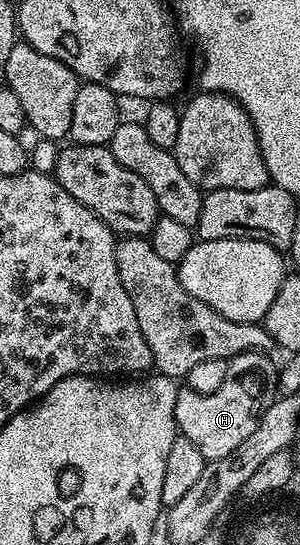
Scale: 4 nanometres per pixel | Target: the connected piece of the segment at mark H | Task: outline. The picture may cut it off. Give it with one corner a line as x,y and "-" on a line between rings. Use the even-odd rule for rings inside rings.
250,350
230,359
226,363
227,375
224,376
223,383
212,394
198,394
195,390
180,389
179,395
177,396
177,408
175,409
175,424
178,433
182,437
188,438
201,451
203,458
214,460
221,456
229,456
229,452
233,452
233,448
238,448
250,436
253,428
257,428
259,417
275,401
279,376
277,366
274,366
267,357
268,355
266,353

